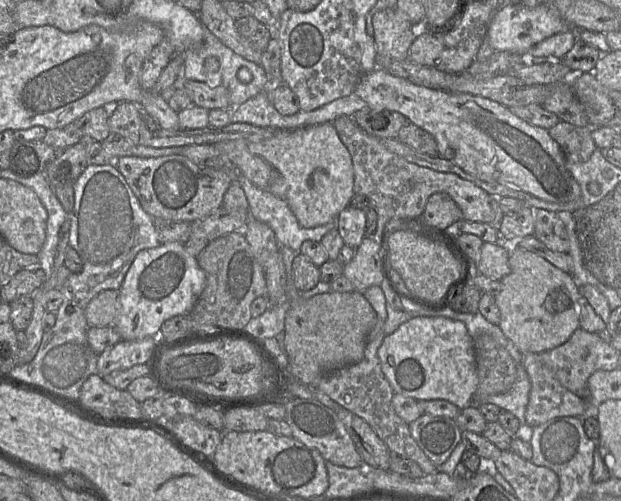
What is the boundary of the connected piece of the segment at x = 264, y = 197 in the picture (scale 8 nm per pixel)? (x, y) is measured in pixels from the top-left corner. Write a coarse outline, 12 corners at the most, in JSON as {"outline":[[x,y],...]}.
{"outline":[[239,173],[250,217],[267,224],[281,247],[298,253],[336,221],[303,228],[284,200]]}

